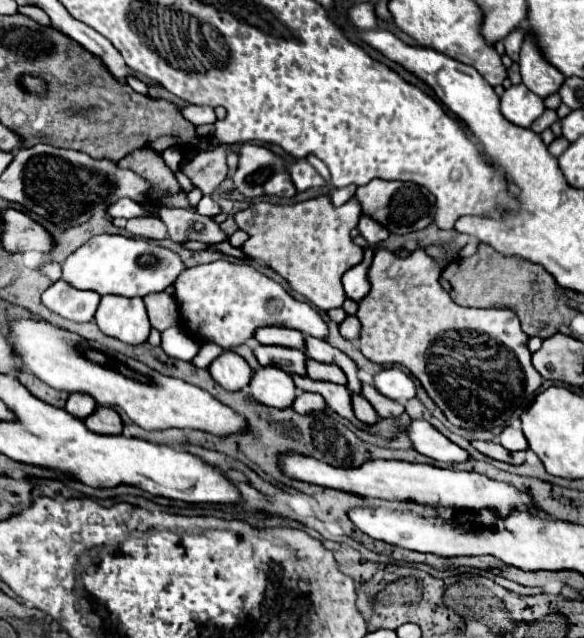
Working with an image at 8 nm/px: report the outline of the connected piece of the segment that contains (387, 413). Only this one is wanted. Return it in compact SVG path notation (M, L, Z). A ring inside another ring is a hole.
M363 384L361 394L369 400L369 404L375 408L379 418L399 418L405 412L405 408L401 404L385 398L383 394L377 394L377 390L373 390L371 384Z

